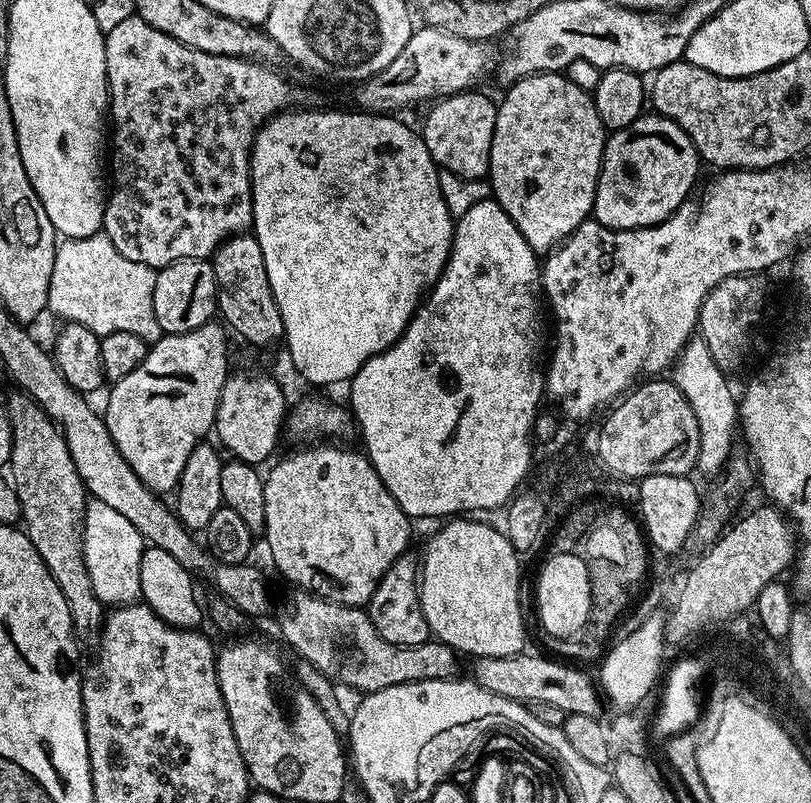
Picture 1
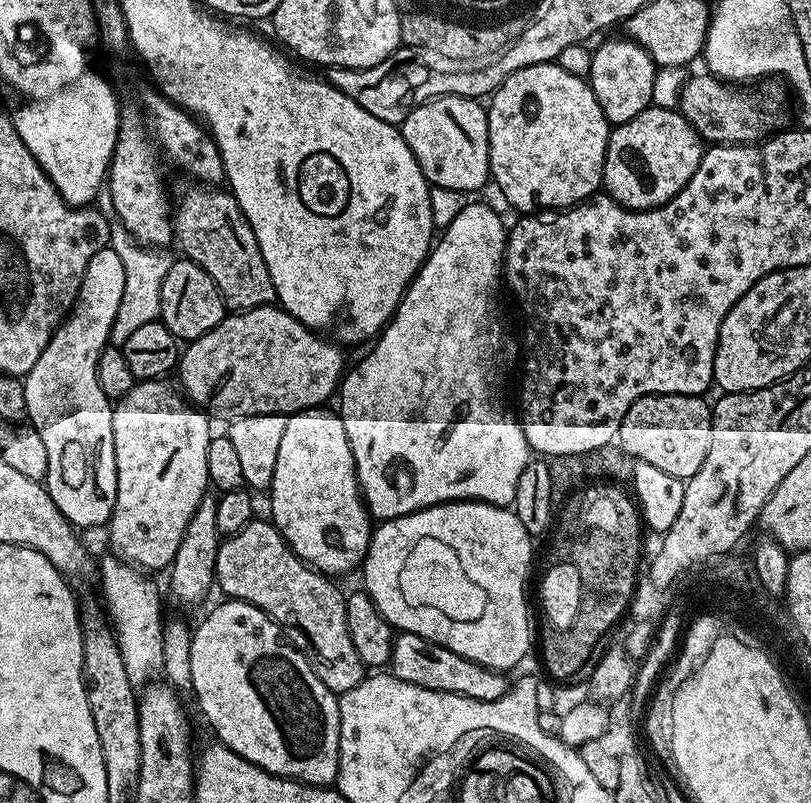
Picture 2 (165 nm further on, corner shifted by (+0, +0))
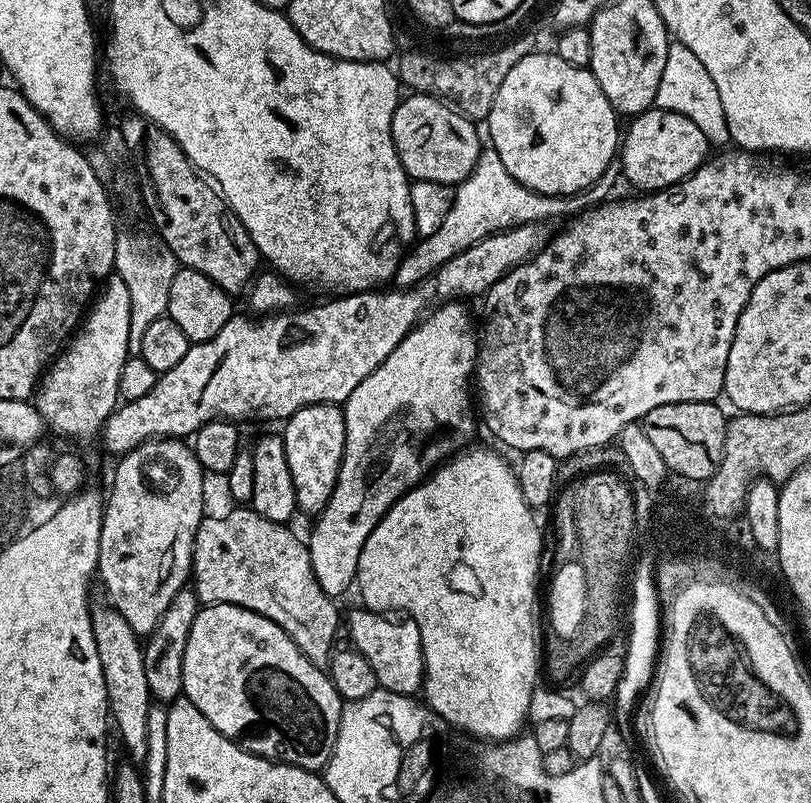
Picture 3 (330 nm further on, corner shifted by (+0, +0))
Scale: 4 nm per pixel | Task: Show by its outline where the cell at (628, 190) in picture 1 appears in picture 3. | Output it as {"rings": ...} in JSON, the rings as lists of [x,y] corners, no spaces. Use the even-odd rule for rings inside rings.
{"rings":[[[651,107],[631,117],[618,149],[618,164],[625,181],[629,180],[641,193],[655,194],[667,190],[691,176],[710,156],[710,145],[702,130],[680,113]]]}

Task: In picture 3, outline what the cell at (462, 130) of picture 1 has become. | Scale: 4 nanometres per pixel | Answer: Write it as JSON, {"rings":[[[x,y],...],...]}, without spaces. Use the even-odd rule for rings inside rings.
{"rings":[[[427,94],[405,95],[396,105],[392,115],[392,141],[404,171],[412,180],[442,182],[453,186],[462,183],[470,174],[470,170],[474,170],[482,151],[482,143],[480,144],[480,136],[476,133],[476,128],[477,125],[453,105]]]}

